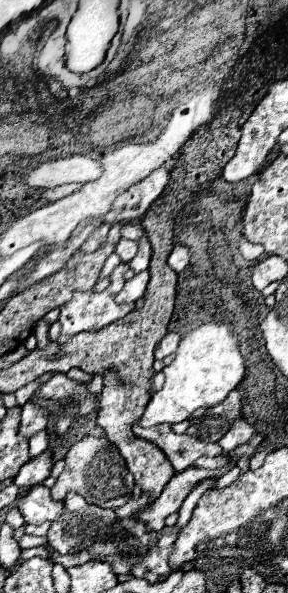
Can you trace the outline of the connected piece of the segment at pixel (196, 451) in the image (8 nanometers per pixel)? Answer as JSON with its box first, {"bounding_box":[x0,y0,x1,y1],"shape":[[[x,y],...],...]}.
{"bounding_box":[133,422,221,472],"shape":[[[139,422],[133,426],[133,434],[137,438],[153,442],[157,448],[163,450],[171,466],[181,472],[189,468],[199,456],[217,456],[221,454],[217,444],[205,444],[197,438],[191,438],[187,434],[175,434],[171,430],[171,424],[157,424],[153,430],[145,430]]]}

